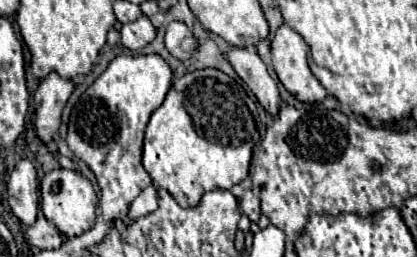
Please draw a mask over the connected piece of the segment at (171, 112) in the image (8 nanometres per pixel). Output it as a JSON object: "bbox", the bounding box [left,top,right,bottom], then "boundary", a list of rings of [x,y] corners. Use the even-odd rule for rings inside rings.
{"bbox":[142,69,264,207],"boundary":[[[200,69],[200,71],[186,73],[182,79],[176,79],[172,83],[164,103],[152,113],[150,123],[146,127],[142,165],[152,177],[152,183],[156,187],[166,189],[180,207],[196,207],[206,191],[230,189],[232,185],[244,181],[248,175],[252,147],[256,141],[260,141],[260,135],[256,129],[254,117],[244,103],[246,92],[257,104],[258,111],[264,111],[264,109],[237,74],[236,79],[231,78],[218,69]]]}

